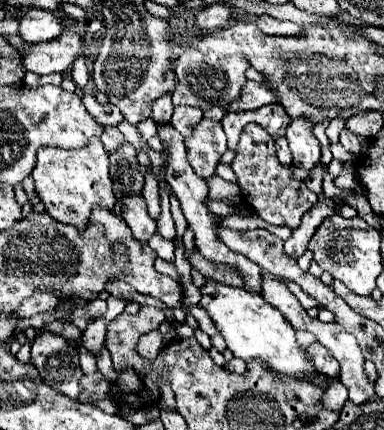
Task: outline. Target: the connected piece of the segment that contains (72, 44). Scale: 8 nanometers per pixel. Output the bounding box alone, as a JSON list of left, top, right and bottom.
[20,31,82,75]

